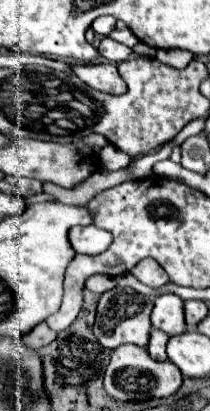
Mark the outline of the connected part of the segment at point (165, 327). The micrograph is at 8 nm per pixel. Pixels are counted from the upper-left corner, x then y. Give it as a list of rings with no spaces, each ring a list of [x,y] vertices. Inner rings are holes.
[[[175,294],[159,296],[151,312],[151,324],[153,328],[159,328],[169,336],[183,334],[187,330],[187,324],[183,318],[183,300]]]

